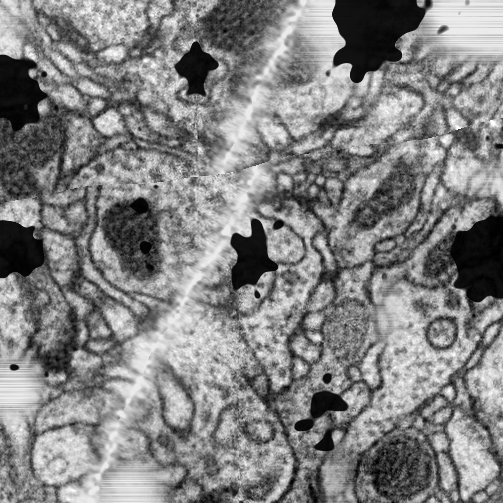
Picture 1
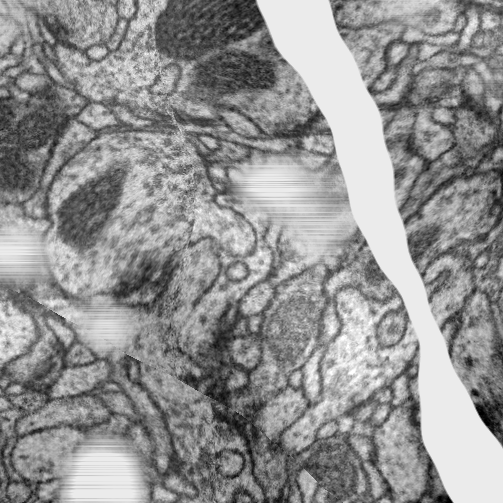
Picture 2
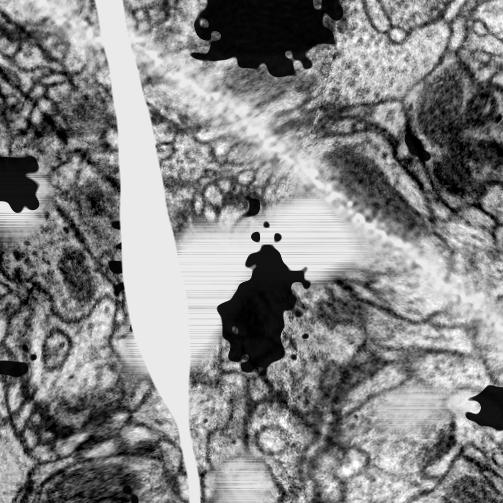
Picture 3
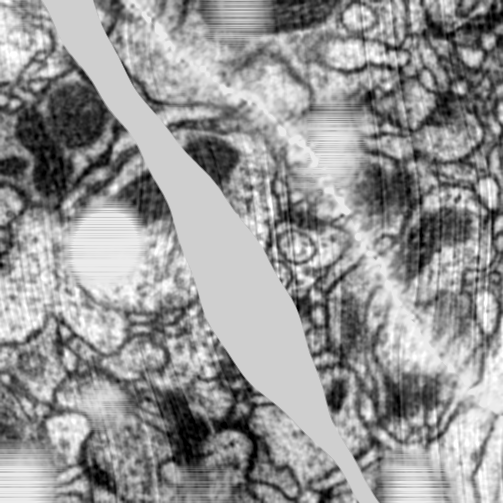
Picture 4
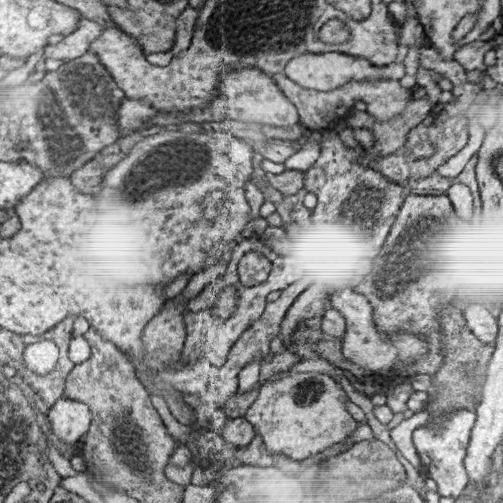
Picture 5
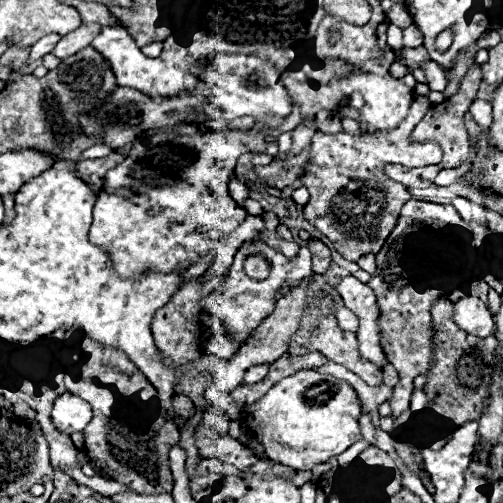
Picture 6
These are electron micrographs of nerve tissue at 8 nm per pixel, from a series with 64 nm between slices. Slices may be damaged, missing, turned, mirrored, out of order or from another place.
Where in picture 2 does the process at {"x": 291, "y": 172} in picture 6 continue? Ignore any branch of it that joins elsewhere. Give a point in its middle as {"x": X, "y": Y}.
{"x": 233, "y": 152}

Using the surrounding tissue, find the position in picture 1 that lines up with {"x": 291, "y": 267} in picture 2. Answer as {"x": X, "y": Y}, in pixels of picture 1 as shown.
{"x": 340, "y": 266}

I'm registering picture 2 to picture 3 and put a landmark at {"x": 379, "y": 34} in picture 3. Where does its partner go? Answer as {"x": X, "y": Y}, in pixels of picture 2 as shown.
{"x": 117, "y": 53}

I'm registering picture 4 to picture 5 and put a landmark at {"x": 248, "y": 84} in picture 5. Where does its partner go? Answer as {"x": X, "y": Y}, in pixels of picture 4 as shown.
{"x": 257, "y": 65}

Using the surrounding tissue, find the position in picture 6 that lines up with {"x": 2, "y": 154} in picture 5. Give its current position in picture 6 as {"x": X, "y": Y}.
{"x": 4, "y": 147}

